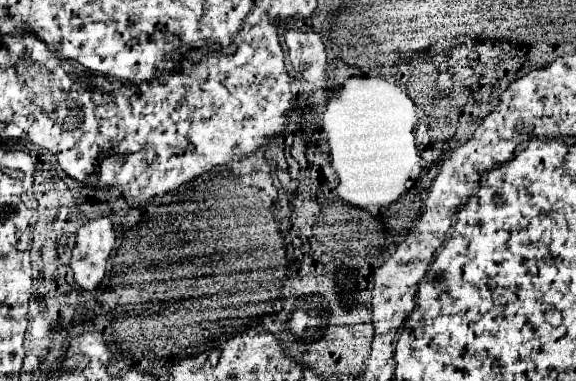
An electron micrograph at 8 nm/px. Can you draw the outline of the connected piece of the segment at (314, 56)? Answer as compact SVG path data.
M287 31L285 45L289 49L291 63L309 83L325 89L327 87L327 51L321 37L313 31Z

